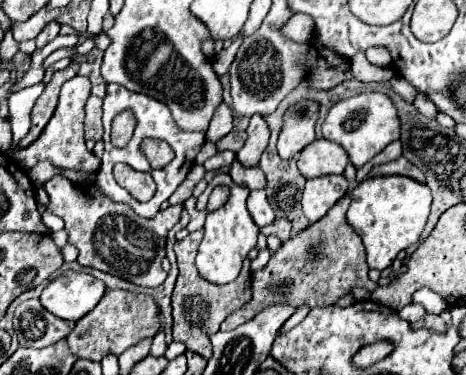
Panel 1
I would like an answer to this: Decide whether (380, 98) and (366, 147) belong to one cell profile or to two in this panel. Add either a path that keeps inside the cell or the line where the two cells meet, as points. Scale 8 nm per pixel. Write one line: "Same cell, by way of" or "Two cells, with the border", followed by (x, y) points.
Same cell, by way of (372, 122)

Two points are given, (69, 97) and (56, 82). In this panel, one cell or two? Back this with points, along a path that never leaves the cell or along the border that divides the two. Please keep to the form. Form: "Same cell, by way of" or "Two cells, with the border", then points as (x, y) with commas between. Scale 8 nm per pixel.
Two cells, with the border (18, 146), (27, 147), (40, 136), (40, 133), (42, 133), (56, 110), (62, 85), (67, 80), (73, 79), (78, 75)

